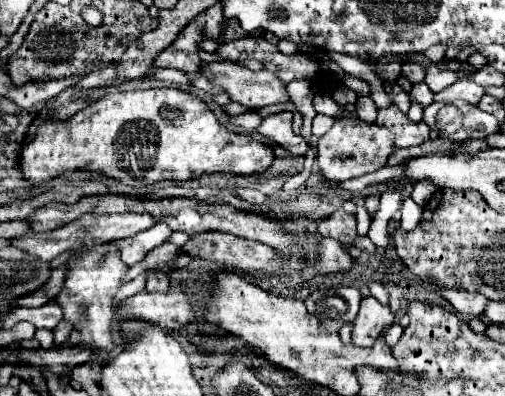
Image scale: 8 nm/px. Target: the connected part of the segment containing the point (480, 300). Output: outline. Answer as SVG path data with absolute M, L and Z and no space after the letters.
M441 290L441 296L451 302L451 306L469 316L483 316L485 306L489 302L487 296L483 294L471 294L471 292L453 292L453 290Z

